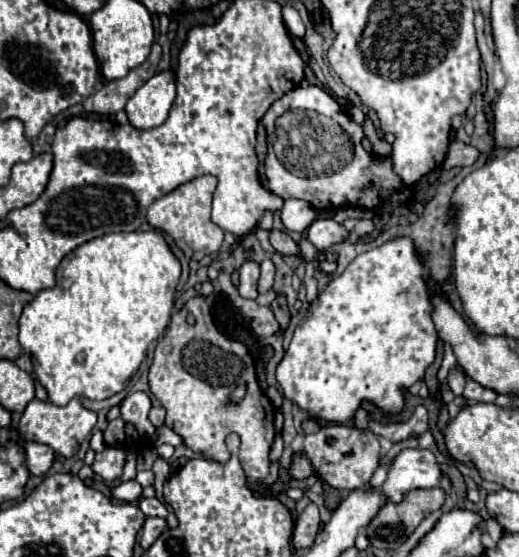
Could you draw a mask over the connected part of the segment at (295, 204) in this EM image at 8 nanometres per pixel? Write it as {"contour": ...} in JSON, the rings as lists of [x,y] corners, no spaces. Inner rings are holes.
{"contour":[[[286,200],[282,206],[282,222],[286,230],[304,232],[316,218],[316,210],[304,200]]]}

